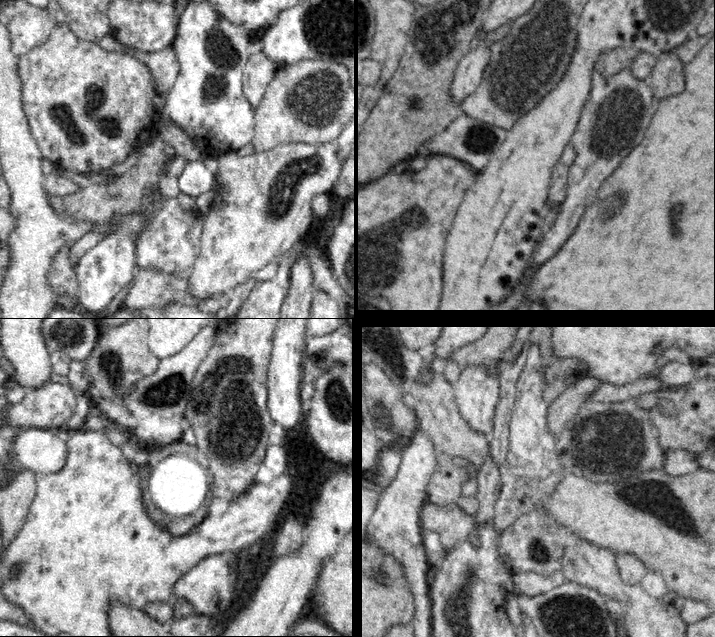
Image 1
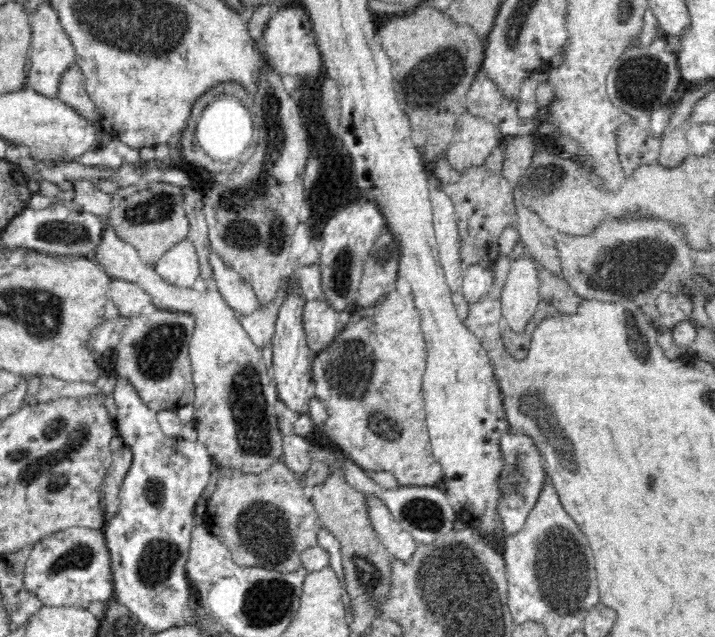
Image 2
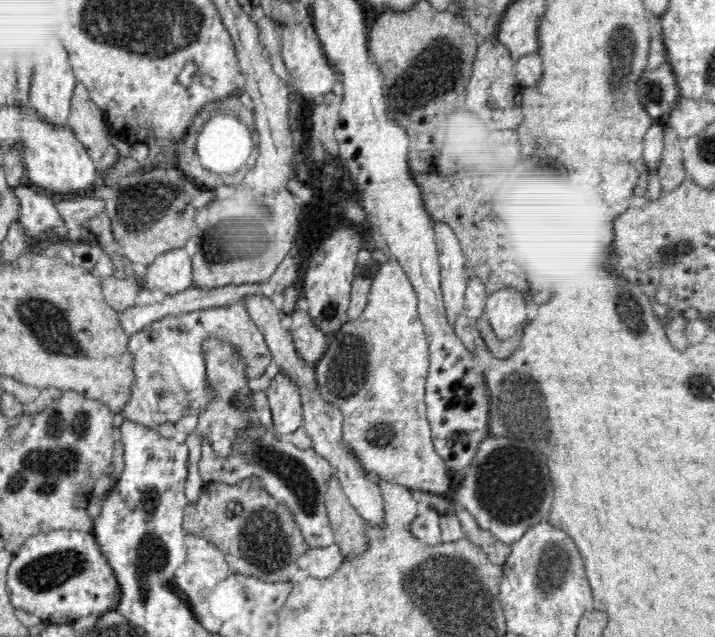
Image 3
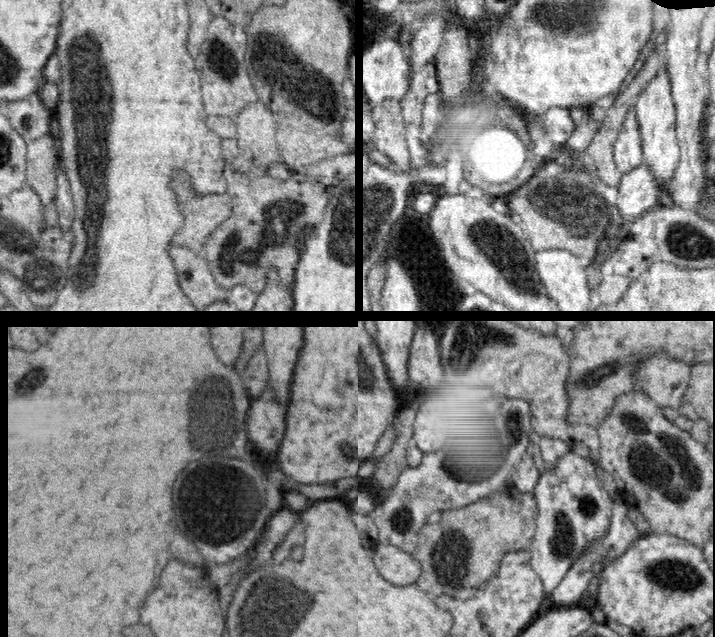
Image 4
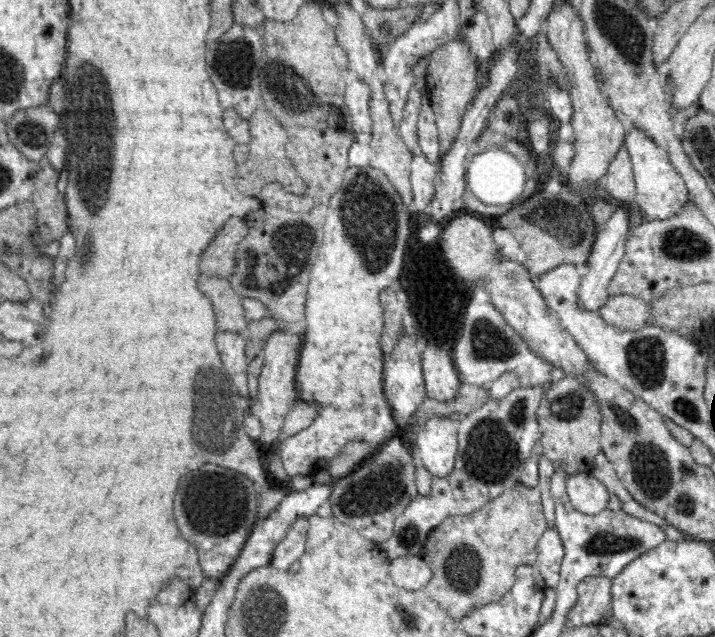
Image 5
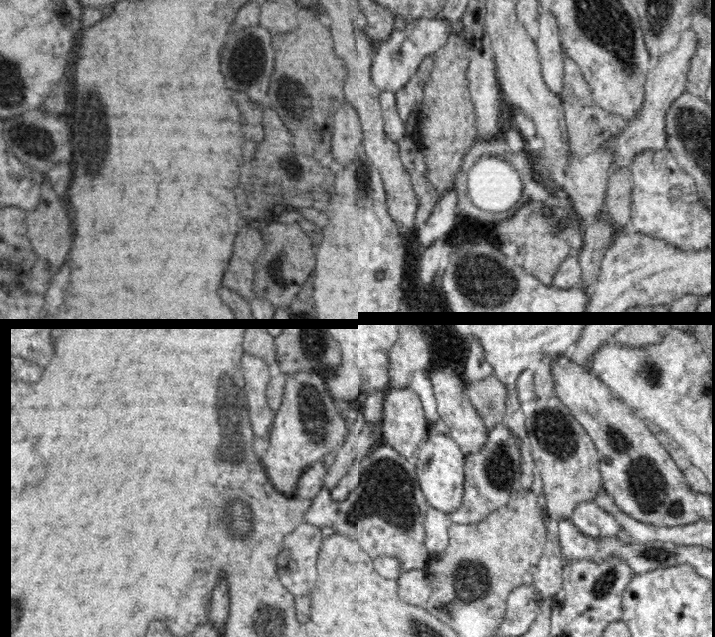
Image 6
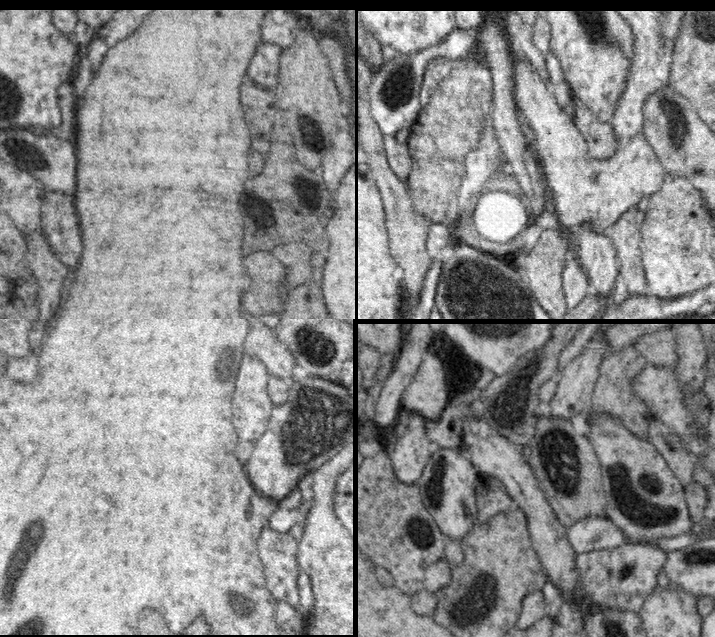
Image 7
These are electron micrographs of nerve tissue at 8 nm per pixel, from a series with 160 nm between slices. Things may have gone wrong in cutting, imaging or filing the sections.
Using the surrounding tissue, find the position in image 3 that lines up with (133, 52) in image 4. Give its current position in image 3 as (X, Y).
(578, 60)

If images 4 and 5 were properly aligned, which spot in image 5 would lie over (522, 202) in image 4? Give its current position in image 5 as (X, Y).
(517, 210)

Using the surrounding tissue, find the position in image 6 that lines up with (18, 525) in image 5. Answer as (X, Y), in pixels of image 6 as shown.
(29, 535)

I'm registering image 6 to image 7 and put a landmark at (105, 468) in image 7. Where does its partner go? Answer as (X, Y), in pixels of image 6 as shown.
(121, 480)

